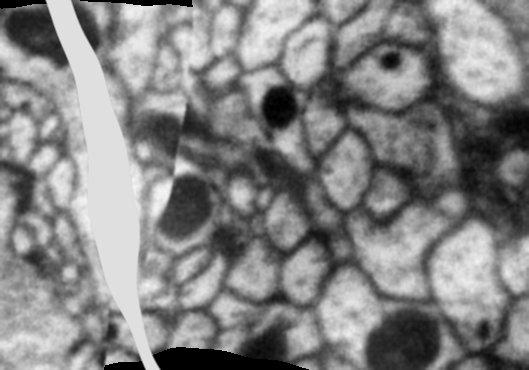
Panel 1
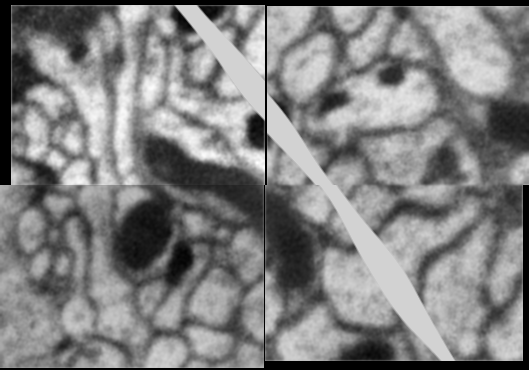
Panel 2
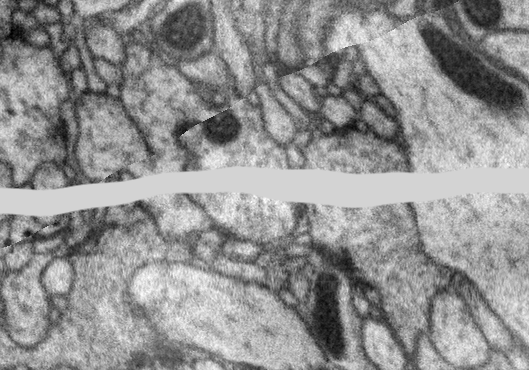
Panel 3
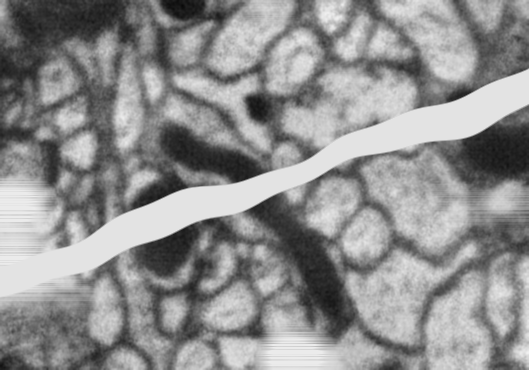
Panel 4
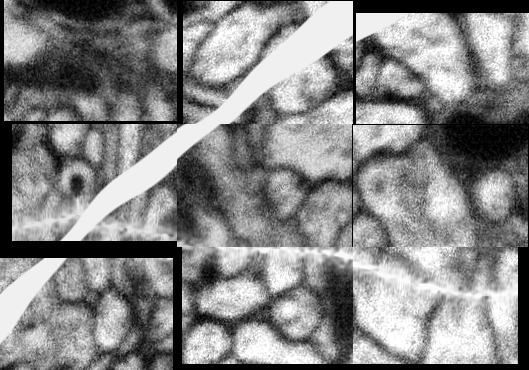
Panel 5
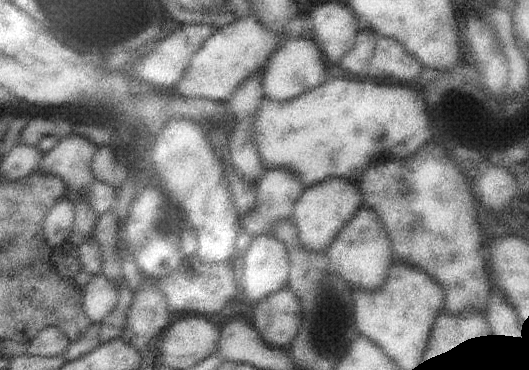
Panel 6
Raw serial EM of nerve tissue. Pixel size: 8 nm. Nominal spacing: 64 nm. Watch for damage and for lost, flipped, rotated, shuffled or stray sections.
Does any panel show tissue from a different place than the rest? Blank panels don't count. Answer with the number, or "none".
3

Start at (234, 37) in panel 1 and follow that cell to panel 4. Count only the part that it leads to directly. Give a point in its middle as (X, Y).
(186, 48)

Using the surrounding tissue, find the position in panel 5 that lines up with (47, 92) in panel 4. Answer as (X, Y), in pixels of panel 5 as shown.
(37, 87)

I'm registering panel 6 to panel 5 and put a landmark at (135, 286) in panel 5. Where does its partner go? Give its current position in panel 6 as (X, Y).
(124, 264)

